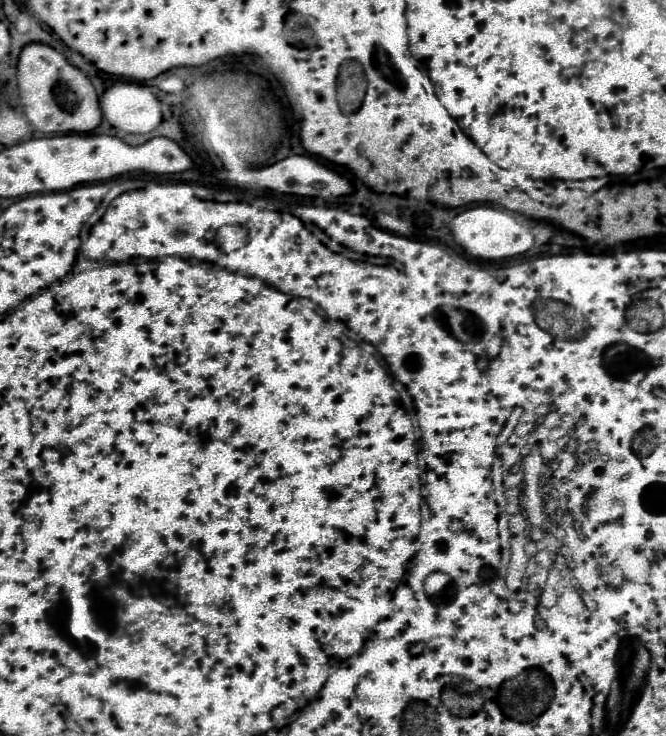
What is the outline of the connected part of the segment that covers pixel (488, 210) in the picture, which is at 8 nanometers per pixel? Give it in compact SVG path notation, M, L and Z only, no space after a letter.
M485 205L471 207L471 209L459 213L449 223L449 231L453 233L457 245L461 245L467 255L477 257L477 259L489 259L489 261L507 259L507 257L525 253L533 245L533 235L529 233L527 227L519 225L507 211L501 211L495 207L485 207Z

